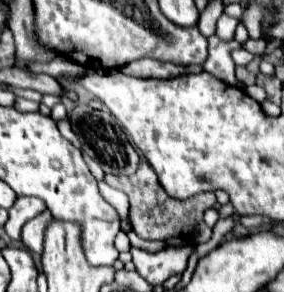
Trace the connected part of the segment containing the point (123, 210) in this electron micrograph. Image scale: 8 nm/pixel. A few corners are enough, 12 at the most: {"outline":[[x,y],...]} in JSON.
{"outline":[[99,182],[101,196],[127,218],[129,200],[107,182]]}

